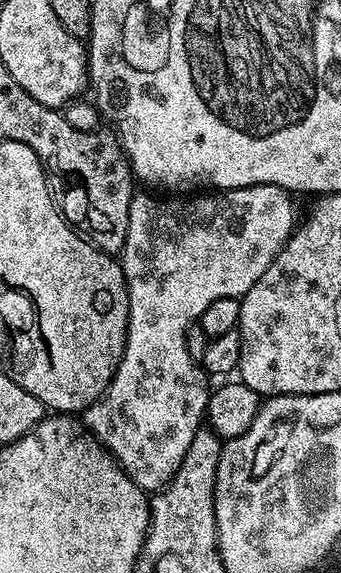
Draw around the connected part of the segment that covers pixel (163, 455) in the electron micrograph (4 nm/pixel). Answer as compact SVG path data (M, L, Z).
M254 185L253 187L239 187L229 191L218 191L215 193L196 193L191 197L160 197L155 199L152 195L133 194L130 201L130 225L126 225L126 245L119 253L120 268L124 270L126 285L128 286L128 332L126 333L126 345L122 353L122 361L110 381L110 385L105 389L99 399L95 399L92 404L82 413L82 422L89 435L102 444L104 448L112 452L120 468L128 474L130 481L138 485L143 491L155 493L164 490L174 477L178 465L182 465L182 457L186 457L186 449L190 449L194 422L188 414L192 411L192 368L194 362L190 354L186 351L186 333L190 327L206 313L206 309L214 301L222 297L240 299L270 269L274 257L280 248L288 242L289 235L294 230L297 222L296 215L292 212L293 196L289 192L283 191L278 185Z

